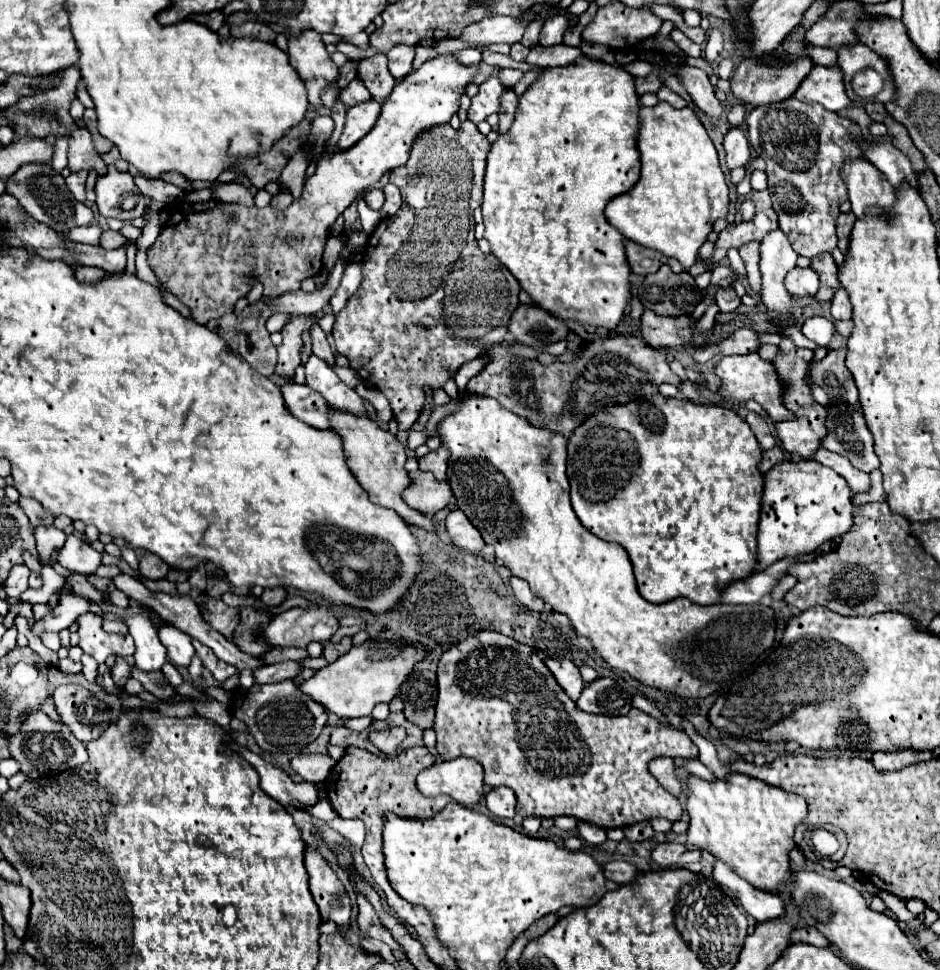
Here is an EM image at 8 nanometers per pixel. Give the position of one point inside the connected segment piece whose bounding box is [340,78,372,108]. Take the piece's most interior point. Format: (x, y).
(354, 93)

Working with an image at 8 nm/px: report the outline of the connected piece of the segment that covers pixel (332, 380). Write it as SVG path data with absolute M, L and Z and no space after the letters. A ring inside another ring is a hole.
M310 354L304 368L306 368L306 384L316 392L320 392L328 400L328 404L354 416L370 416L364 406L364 400L350 386L346 386L322 358Z

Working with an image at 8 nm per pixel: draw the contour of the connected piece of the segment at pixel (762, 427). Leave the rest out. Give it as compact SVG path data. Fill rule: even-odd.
M748 412L748 414L746 414L746 422L750 424L752 432L756 434L756 438L758 438L758 442L760 442L762 450L770 450L770 448L774 448L774 446L776 446L776 438L774 438L774 434L772 434L770 426L766 424L766 420L764 420L760 414Z

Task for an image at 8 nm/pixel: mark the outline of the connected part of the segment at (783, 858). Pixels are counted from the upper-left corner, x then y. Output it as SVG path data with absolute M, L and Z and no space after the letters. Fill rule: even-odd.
M732 772L728 782L704 782L690 776L686 810L690 814L690 846L708 850L710 854L722 858L756 888L776 892L780 884L790 880L788 854L796 848L794 830L808 816L806 800L802 796L788 794L776 786L738 772Z

